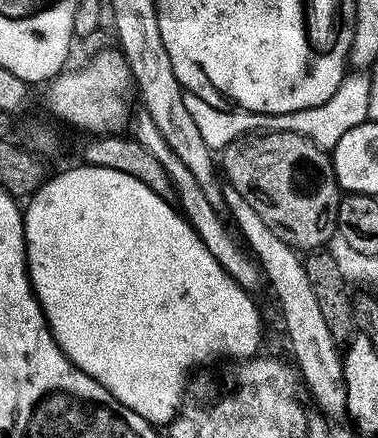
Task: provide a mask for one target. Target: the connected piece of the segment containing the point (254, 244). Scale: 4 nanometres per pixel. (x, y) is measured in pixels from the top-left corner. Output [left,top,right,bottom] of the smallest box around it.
[223,188,347,418]

